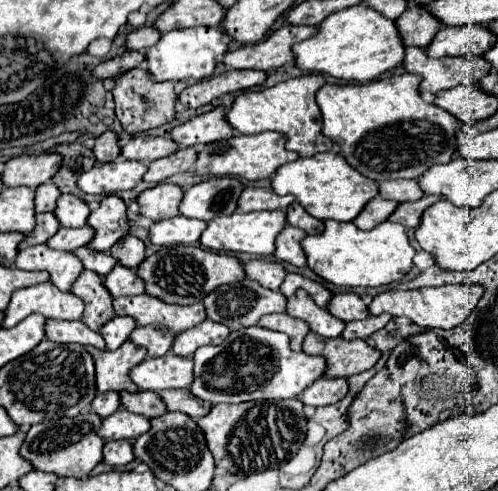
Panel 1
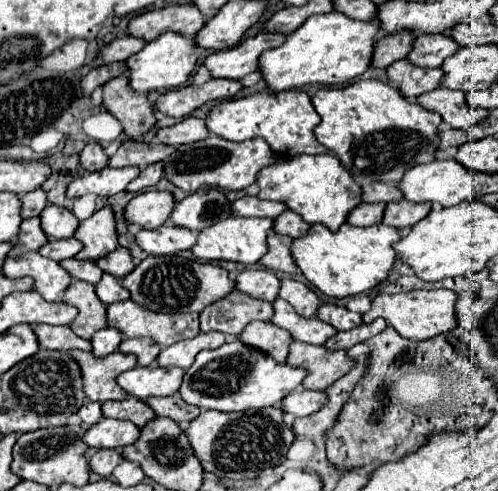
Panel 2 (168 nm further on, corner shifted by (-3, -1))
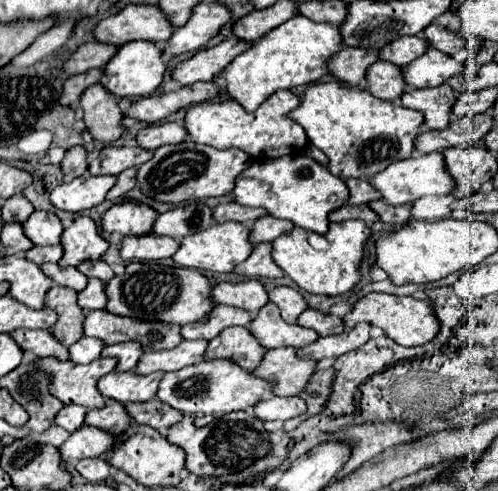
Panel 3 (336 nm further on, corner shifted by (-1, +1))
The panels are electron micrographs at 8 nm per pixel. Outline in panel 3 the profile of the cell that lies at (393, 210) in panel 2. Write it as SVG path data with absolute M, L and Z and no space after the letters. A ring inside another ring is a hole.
M375 200L369 204L383 222L387 224L405 224L411 218L411 204L403 204L403 206L391 206L385 200Z

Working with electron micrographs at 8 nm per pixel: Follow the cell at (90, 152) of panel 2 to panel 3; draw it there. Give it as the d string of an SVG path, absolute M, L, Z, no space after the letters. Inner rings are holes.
M73 146L67 152L65 160L61 162L61 168L63 168L67 180L83 176L87 172L87 150L83 146Z

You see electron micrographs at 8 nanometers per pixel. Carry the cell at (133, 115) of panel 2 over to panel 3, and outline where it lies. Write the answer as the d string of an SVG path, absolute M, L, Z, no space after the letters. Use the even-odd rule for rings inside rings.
M95 84L89 86L83 96L81 96L81 108L83 108L83 122L87 126L87 130L93 134L95 140L101 140L105 144L111 144L115 140L119 140L123 136L123 110L119 108L119 98L111 96L111 92L107 92L107 88L103 88L103 84Z

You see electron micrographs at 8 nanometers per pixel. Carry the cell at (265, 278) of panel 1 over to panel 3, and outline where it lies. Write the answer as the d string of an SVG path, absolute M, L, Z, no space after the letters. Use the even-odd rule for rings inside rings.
M247 278L243 282L219 282L215 284L211 296L215 304L229 304L249 312L257 312L269 302L265 286L255 278Z

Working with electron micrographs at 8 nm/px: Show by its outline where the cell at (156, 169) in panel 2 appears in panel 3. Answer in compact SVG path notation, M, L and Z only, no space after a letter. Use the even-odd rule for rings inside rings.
M129 168L127 172L121 172L117 176L117 184L107 192L107 198L109 200L119 200L123 194L127 194L129 190L133 190L137 184L135 184L135 172L137 168Z

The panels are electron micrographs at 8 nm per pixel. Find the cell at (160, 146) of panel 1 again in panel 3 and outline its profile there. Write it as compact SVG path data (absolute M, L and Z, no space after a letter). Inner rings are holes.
M105 146L97 158L89 162L91 174L119 174L127 168L139 166L153 156L153 150L145 148L129 148L129 146Z

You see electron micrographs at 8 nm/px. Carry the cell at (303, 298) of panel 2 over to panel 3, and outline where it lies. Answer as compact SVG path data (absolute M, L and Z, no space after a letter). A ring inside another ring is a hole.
M279 286L279 288L269 290L269 300L279 306L283 320L291 322L291 324L297 322L297 318L303 310L307 310L307 302L301 296L301 292L295 288L289 288L289 286Z

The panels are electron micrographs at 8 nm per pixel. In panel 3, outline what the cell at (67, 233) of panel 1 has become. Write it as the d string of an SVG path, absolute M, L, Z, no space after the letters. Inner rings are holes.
M35 246L29 252L25 252L27 260L33 260L35 264L41 262L59 262L63 256L63 246Z

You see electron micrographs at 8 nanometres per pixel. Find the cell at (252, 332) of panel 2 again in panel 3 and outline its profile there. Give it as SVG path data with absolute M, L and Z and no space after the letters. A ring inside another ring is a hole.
M231 326L209 342L205 358L231 358L239 366L255 370L263 362L265 352L267 350L251 336L249 328Z

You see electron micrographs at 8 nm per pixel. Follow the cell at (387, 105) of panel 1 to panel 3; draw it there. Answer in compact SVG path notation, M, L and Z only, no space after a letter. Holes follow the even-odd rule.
M319 82L305 90L301 106L291 112L313 146L329 158L329 170L339 178L365 178L385 170L389 164L411 158L415 138L423 124L423 114L403 108L397 102L387 102L371 96L361 88L351 88L343 82Z

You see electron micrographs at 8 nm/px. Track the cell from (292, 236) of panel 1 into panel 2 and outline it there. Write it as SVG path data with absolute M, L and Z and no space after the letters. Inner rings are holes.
M269 234L267 236L267 254L265 258L259 260L259 264L267 270L281 270L281 272L287 272L287 274L295 274L297 272L297 266L289 254L289 246L291 246L291 238L289 236L279 236L279 234Z

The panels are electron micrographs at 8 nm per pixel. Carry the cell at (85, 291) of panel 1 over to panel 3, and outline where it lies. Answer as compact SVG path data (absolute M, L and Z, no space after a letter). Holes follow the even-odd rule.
M53 284L51 290L47 292L45 306L57 310L57 314L59 314L59 320L57 320L57 324L53 328L55 338L59 338L67 346L75 344L79 338L83 338L85 308L79 308L75 290Z

